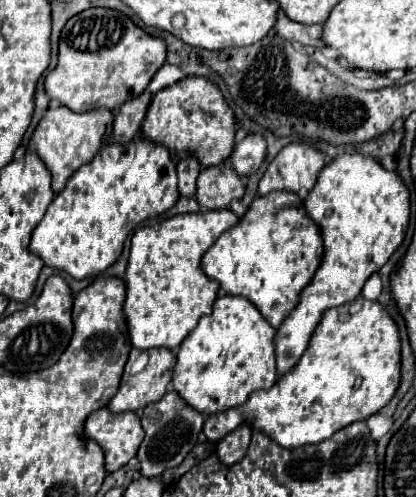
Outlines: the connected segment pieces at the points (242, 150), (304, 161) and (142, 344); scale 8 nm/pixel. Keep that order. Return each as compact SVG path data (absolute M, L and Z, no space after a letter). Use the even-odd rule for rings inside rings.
M250 133L244 141L236 143L232 151L232 167L238 175L252 175L260 169L266 157L266 139L260 133Z
M290 143L268 165L258 185L258 193L268 195L272 191L286 189L304 199L316 185L324 165L324 155L316 147L308 143Z
M230 209L198 211L170 217L158 225L136 229L126 269L124 313L132 347L148 351L152 347L176 349L196 327L202 315L212 311L220 285L202 271L202 257L208 247L240 221Z

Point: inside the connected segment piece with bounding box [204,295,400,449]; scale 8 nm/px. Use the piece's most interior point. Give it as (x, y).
(351, 369)

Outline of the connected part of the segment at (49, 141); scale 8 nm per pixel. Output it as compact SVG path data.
M60 105L56 109L46 111L46 115L42 117L42 121L38 123L32 135L32 145L54 177L54 183L52 183L54 193L62 191L70 175L74 175L78 167L90 163L92 157L100 151L108 133L108 125L112 125L112 119L114 119L114 113L110 109L92 109L84 113L74 113L72 109Z

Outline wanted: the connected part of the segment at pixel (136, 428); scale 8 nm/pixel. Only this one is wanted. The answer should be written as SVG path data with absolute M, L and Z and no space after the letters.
M106 407L94 411L86 419L84 431L102 447L106 455L106 469L110 473L124 467L136 455L144 439L138 413L124 411L120 415L112 415Z

